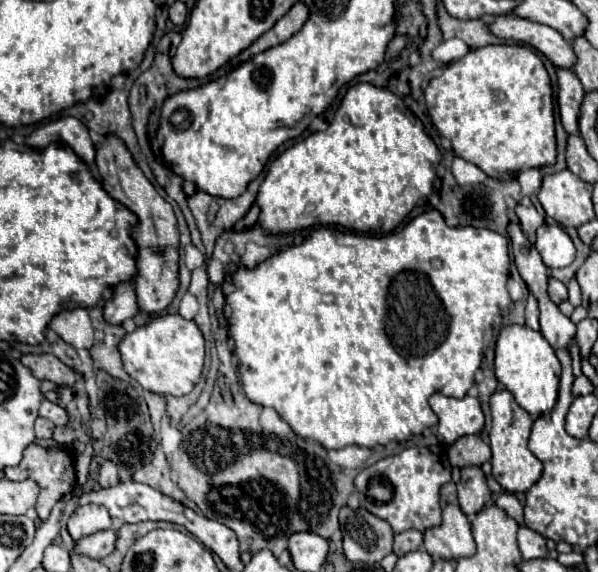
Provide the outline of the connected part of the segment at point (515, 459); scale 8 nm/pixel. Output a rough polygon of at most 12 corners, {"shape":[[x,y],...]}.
{"shape":[[509,390],[493,392],[493,476],[513,494],[539,480],[527,448],[533,420]]}

